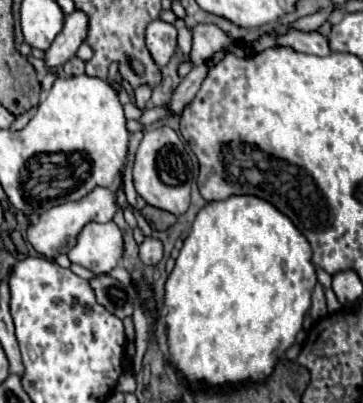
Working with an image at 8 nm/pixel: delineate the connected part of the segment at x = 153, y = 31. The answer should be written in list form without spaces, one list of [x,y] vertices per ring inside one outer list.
[[[163,20],[151,22],[145,30],[145,44],[157,66],[165,66],[177,50],[177,30]]]

